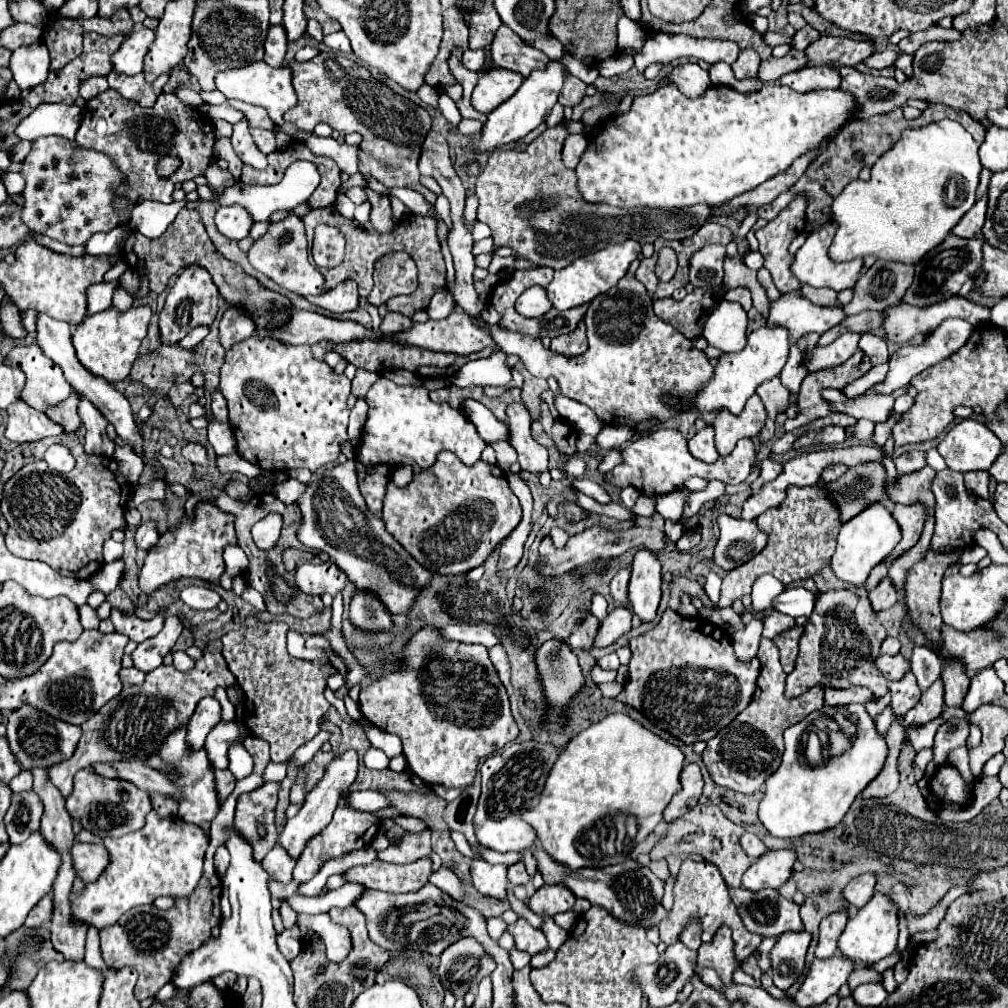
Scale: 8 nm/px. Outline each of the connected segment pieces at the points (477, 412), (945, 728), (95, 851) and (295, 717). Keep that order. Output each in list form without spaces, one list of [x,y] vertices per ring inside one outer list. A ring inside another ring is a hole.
[[[464,400],[460,408],[472,420],[472,424],[480,430],[480,436],[484,442],[492,444],[498,440],[504,440],[504,442],[510,440],[508,426],[504,422],[500,422],[484,404],[480,404],[476,400]]]
[[[948,720],[938,728],[936,738],[934,738],[934,746],[932,746],[934,758],[932,758],[932,764],[926,766],[928,776],[932,776],[934,770],[938,770],[938,766],[944,766],[948,762],[950,750],[966,746],[968,732],[970,732],[970,728],[964,720]]]
[[[74,844],[74,868],[84,882],[96,882],[110,864],[110,854],[104,844]]]
[[[272,622],[252,624],[222,636],[222,654],[246,696],[244,722],[254,736],[270,742],[270,758],[274,762],[290,760],[300,746],[312,740],[318,734],[320,718],[330,708],[330,702],[324,698],[324,688],[332,668],[320,662],[292,658],[286,650],[286,632],[286,624]],[[268,662],[274,664],[272,670],[266,668]]]

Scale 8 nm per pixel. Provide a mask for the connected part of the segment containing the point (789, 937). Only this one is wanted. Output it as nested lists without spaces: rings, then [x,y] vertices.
[[[786,932],[780,936],[772,950],[772,980],[778,988],[790,988],[804,972],[804,958],[810,946],[812,934],[802,932]]]

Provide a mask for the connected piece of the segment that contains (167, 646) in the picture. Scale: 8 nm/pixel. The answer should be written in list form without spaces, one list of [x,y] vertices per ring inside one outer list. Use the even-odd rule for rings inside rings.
[[[168,616],[164,620],[164,628],[160,630],[158,636],[148,638],[146,642],[140,642],[138,648],[132,652],[134,666],[144,672],[152,672],[162,664],[162,658],[172,650],[176,644],[180,632],[182,632],[182,622],[178,616]]]

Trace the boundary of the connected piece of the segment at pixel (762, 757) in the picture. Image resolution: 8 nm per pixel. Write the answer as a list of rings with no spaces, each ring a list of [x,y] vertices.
[[[770,638],[760,640],[758,658],[762,662],[762,672],[758,678],[758,688],[750,706],[730,722],[724,730],[720,730],[712,740],[708,740],[706,750],[702,752],[704,764],[714,778],[716,784],[738,790],[742,794],[756,794],[764,788],[764,782],[770,774],[778,770],[784,754],[784,730],[800,720],[804,720],[810,712],[820,710],[824,706],[824,688],[814,686],[808,692],[786,698],[784,684],[786,672],[780,666],[780,650]]]

